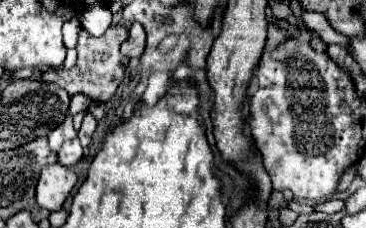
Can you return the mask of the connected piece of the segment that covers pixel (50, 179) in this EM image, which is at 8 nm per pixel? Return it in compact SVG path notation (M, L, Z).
M47 165L41 169L41 177L37 183L37 203L39 207L45 207L49 211L59 211L67 199L67 195L71 193L71 189L77 183L77 175L59 165Z

